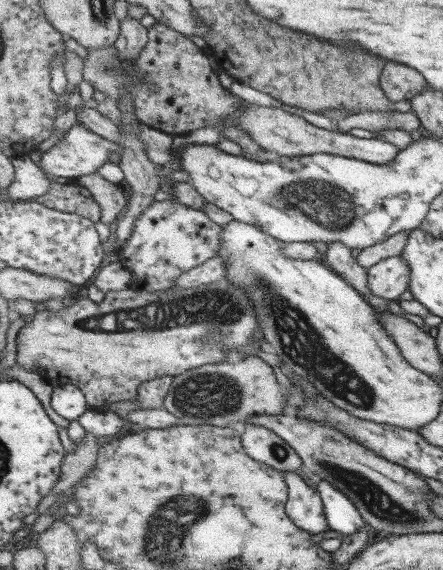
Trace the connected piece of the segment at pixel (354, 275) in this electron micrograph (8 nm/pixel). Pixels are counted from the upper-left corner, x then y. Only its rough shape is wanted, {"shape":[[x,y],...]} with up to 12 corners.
{"shape":[[345,243],[327,245],[324,260],[374,306],[387,311],[387,299],[371,292],[368,269]]}

